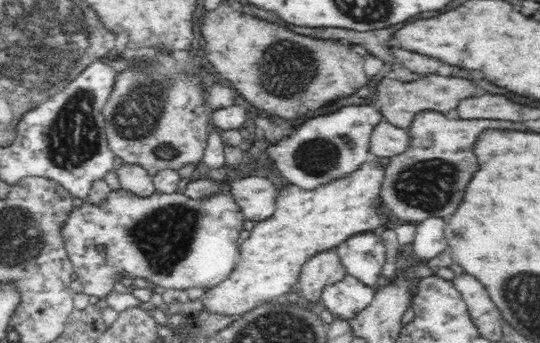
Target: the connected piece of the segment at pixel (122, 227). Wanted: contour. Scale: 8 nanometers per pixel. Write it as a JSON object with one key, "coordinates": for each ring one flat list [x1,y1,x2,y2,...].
{"coordinates":[[232,174,220,181,214,181,214,190,200,199,193,199,192,197,187,197,186,195,176,193,173,195,163,195,158,193,149,199,136,198,134,194,128,191,114,191,110,198,106,201,103,207,96,208,90,206,88,203,84,203,82,207,75,208,73,217,69,220,69,225,65,230,65,243,67,246,67,251,71,259,73,259,73,265,75,272,78,274,78,279,84,285,84,292,86,294,95,295,97,297,104,297,108,294,110,290,114,289,114,285,117,283,120,277,128,276,132,279,144,279,144,281,150,281,150,283,156,283,160,287,165,287,168,289,169,293,177,289,188,289,190,287,212,287,218,282,221,282,230,271,234,269,235,265,239,261,239,234,244,230,244,221,247,220,243,209,238,206,236,199,233,195,232,187]]}

